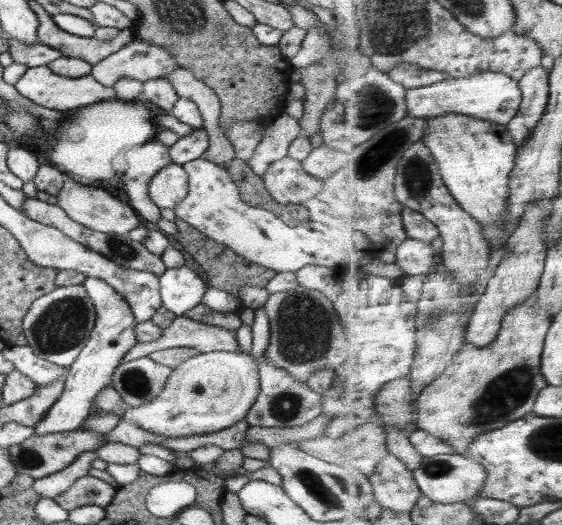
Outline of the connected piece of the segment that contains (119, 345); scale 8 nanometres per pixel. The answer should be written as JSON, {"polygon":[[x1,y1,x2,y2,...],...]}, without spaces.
{"polygon":[[86,277,81,285,94,304,95,326,92,328,91,336,86,345,80,350,74,363,67,369,63,392,60,397,46,412,46,416,34,426,35,433,38,435,74,431,82,427,89,417,92,401,106,385,111,385,111,377,121,363,121,359,137,342,135,336,137,321,127,300,102,279]]}

